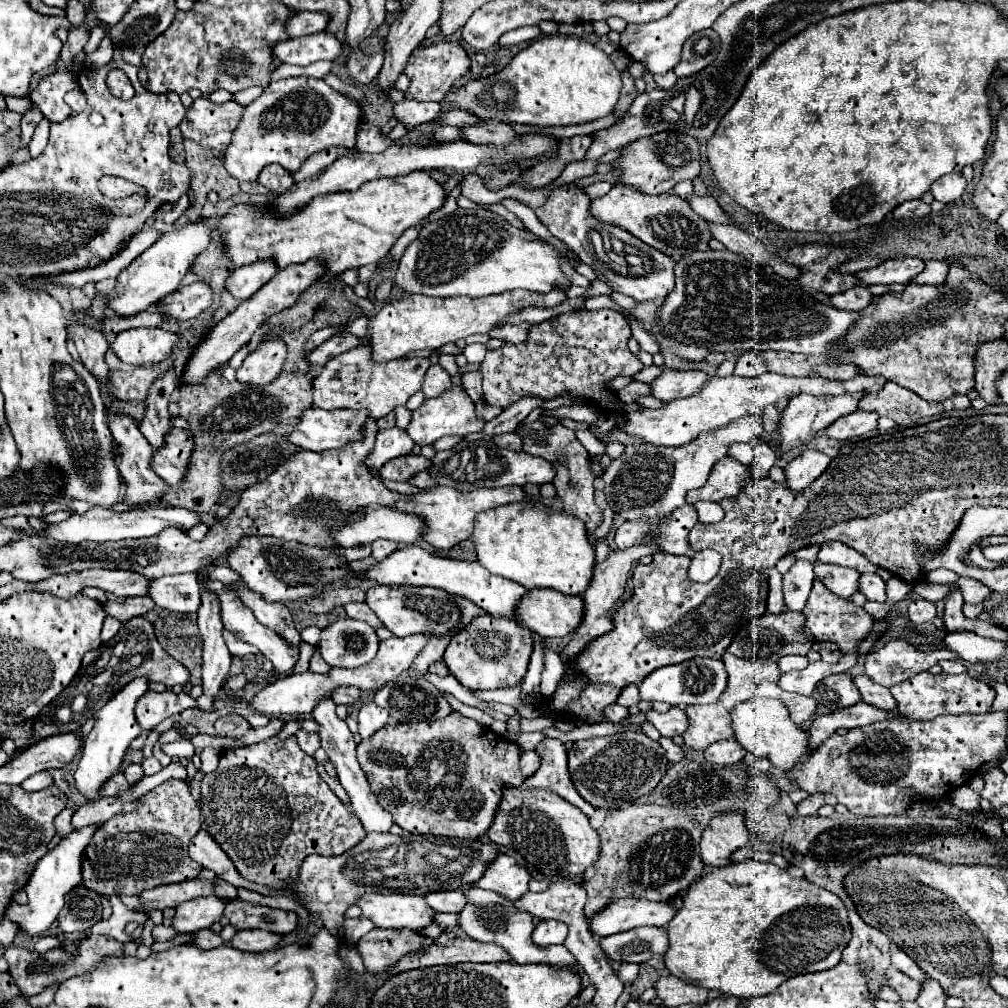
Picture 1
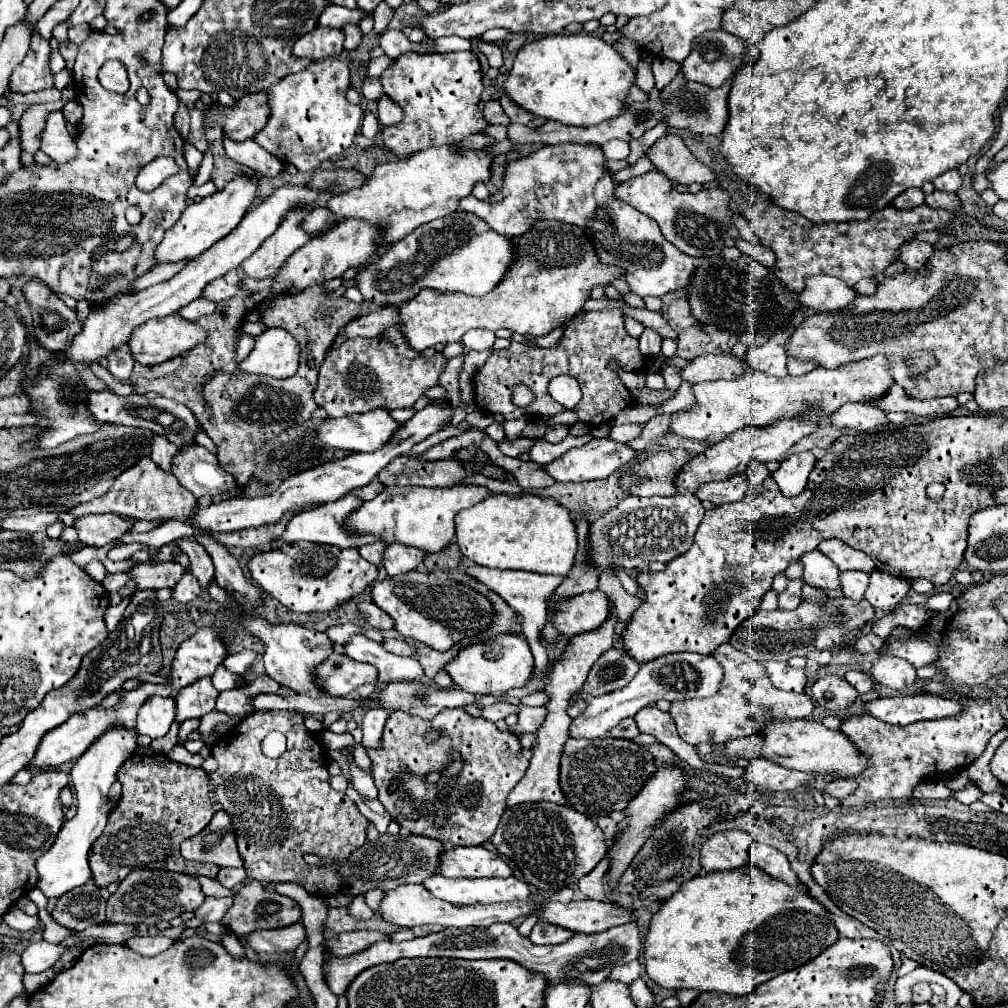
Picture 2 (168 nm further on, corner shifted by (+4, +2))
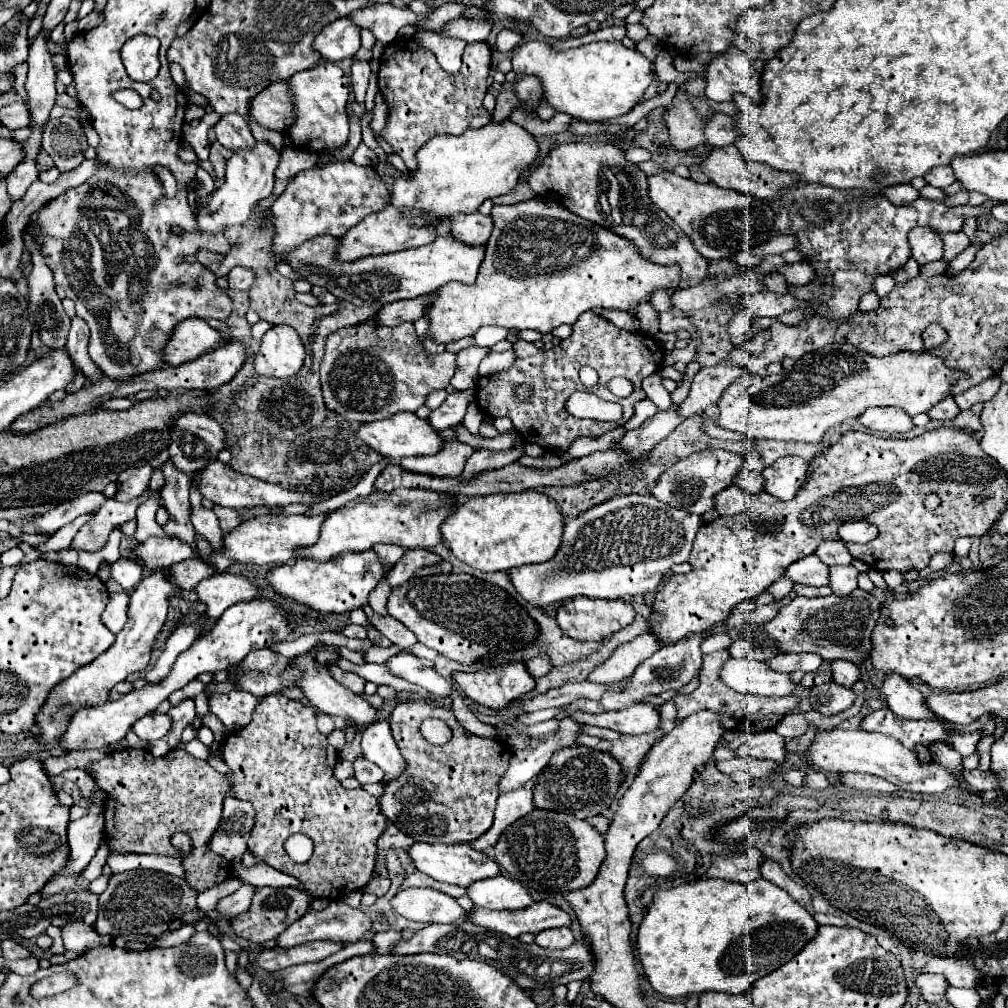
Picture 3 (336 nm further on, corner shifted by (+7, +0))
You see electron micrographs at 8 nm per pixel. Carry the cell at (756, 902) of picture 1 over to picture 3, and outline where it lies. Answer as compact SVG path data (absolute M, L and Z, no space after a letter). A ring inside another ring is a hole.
M695 880L691 884L683 884L671 890L659 890L647 910L647 914L643 916L639 930L637 930L637 950L639 950L639 962L643 964L643 972L647 976L647 980L651 982L653 990L659 992L665 998L681 998L681 996L689 996L689 994L701 994L701 992L729 992L729 994L743 994L751 988L751 984L767 974L771 974L773 970L777 970L779 966L787 964L813 936L817 934L817 922L813 920L813 916L799 904L795 902L791 896L785 894L785 890L781 890L779 886L775 886L769 880L755 880L751 884L735 884L735 882L727 882L727 880Z

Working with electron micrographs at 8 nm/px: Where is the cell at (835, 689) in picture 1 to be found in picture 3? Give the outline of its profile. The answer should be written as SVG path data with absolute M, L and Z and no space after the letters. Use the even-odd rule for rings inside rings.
M827 682L821 686L813 686L809 700L811 700L813 710L825 716L835 716L847 710L855 702L855 692L835 682Z

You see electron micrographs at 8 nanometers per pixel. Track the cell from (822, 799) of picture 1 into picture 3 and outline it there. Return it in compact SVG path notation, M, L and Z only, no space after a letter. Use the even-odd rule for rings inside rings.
M845 774L841 778L841 784L851 790L877 790L877 792L897 792L899 788L883 778L877 778L877 776L871 776L871 774Z

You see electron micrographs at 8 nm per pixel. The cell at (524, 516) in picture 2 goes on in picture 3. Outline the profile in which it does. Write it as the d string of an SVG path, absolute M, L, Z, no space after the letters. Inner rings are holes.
M535 490L473 496L467 502L461 502L447 522L443 522L441 534L461 562L481 572L499 572L551 560L561 546L563 516L555 502Z

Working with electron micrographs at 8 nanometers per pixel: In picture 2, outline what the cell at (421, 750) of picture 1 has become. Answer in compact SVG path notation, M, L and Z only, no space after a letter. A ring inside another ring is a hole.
M460 708L442 710L434 720L422 720L406 712L392 712L382 734L382 748L366 748L366 752L372 762L378 800L392 820L412 834L436 838L452 846L480 846L492 838L506 808L506 796L528 768L528 760L522 756L522 746L516 734L500 732L496 724L484 718L474 718ZM432 728L442 734L438 740L426 742L424 734Z

